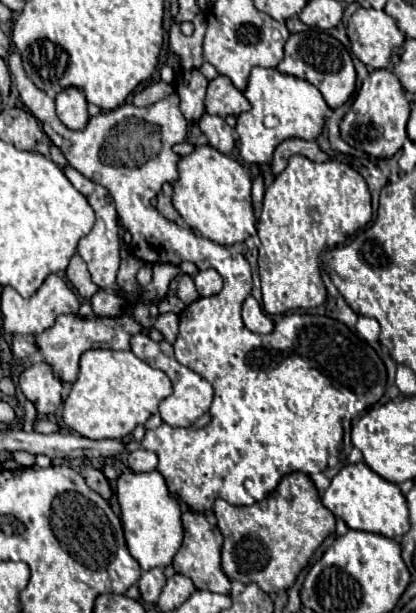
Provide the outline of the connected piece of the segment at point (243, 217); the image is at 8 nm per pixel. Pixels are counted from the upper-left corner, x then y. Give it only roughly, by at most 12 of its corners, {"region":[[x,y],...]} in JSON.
{"region":[[213,146],[181,158],[173,206],[221,246],[257,234],[251,176]]}

